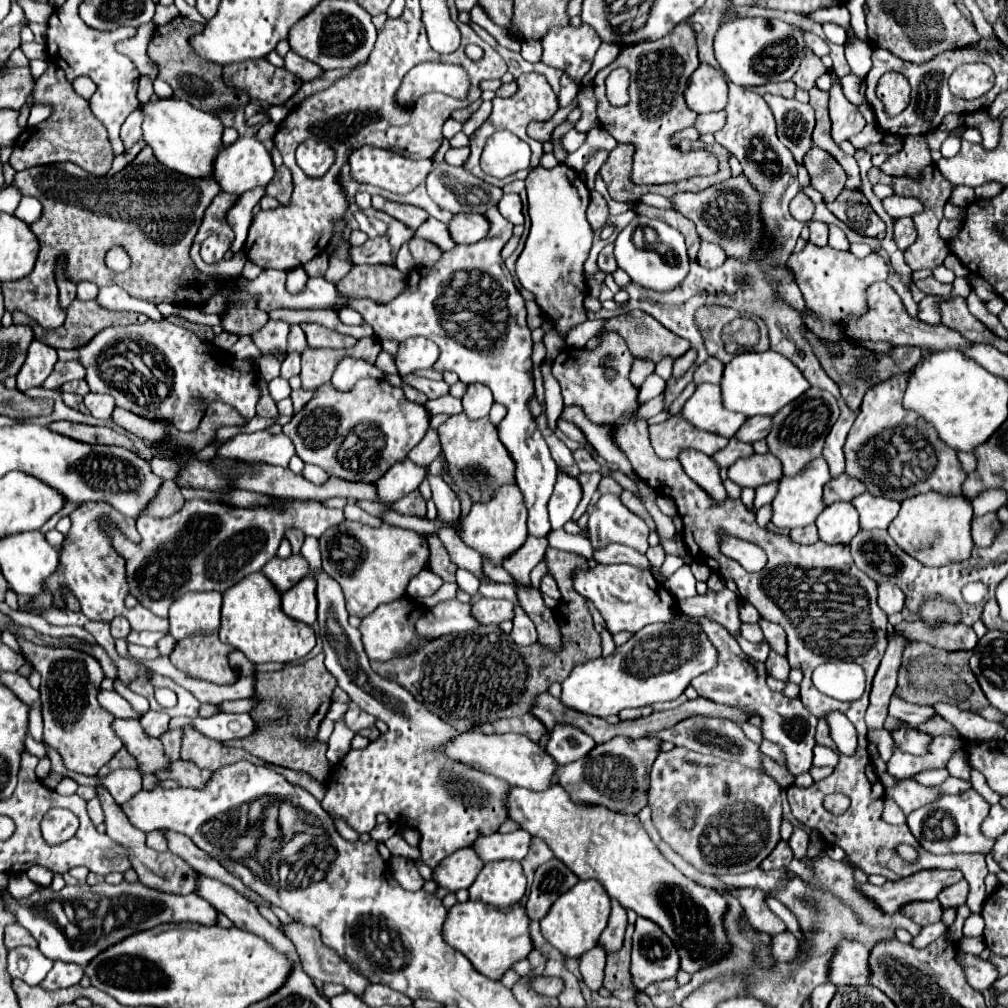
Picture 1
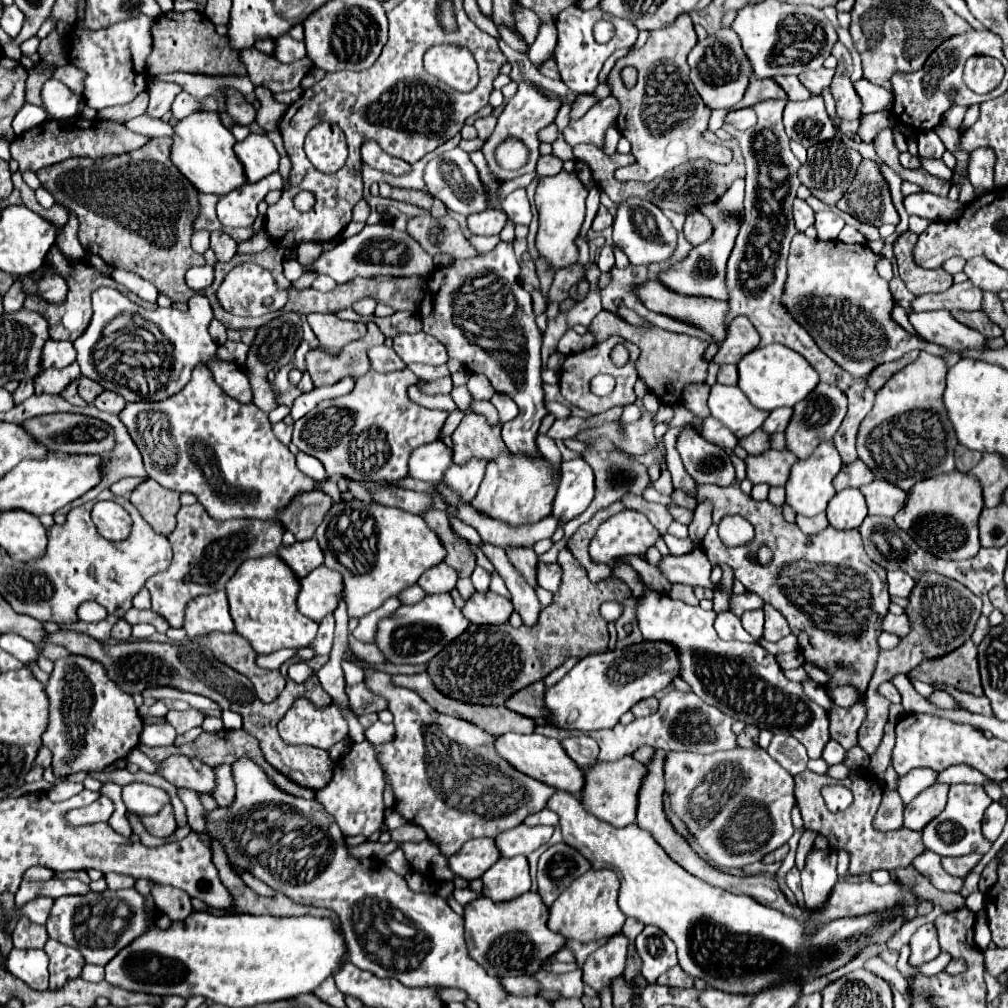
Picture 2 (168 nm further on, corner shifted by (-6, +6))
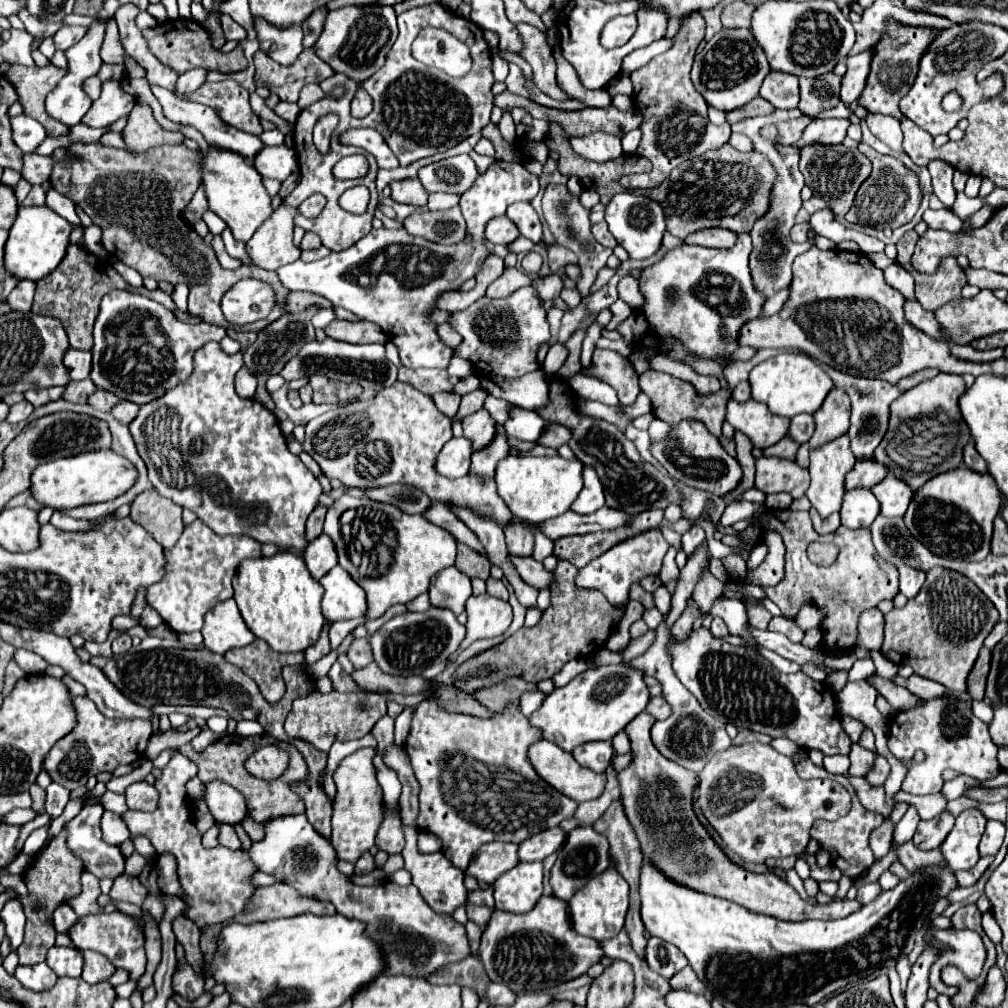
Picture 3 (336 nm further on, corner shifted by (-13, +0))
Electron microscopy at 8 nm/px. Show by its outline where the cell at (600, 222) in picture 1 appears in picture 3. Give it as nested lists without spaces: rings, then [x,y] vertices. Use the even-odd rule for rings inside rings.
[[[601,221],[601,223],[597,223],[597,225],[593,225],[593,235],[595,235],[595,239],[601,243],[601,245],[605,245],[605,247],[615,247],[617,245],[617,241],[615,241],[615,237],[609,233],[609,229],[607,229],[607,225],[605,225],[605,221]]]

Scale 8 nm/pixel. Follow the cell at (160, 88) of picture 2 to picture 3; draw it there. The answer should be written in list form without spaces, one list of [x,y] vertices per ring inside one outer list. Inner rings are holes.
[[[191,69],[189,73],[179,75],[177,85],[175,85],[175,95],[185,99],[189,93],[193,93],[193,89],[199,89],[203,85],[205,75],[207,75],[205,69]]]

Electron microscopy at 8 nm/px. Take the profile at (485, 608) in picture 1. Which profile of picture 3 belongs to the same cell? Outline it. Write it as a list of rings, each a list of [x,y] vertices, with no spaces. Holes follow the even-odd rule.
[[[487,593],[477,597],[471,595],[467,599],[465,611],[467,611],[467,637],[463,645],[469,645],[483,637],[503,635],[513,621],[511,605]]]

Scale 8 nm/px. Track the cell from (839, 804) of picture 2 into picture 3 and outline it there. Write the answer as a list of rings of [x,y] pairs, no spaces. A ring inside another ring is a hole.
[[[745,743],[731,745],[727,751],[717,753],[703,769],[697,773],[697,803],[707,817],[709,825],[719,833],[725,845],[725,853],[737,857],[743,865],[755,863],[765,865],[769,857],[787,857],[801,855],[809,843],[809,829],[813,821],[837,821],[847,815],[851,809],[851,795],[845,787],[831,779],[811,779],[803,781],[793,767],[793,761],[769,745],[763,743]]]

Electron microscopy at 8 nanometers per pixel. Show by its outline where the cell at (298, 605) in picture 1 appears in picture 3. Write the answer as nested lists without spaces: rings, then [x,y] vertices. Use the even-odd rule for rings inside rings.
[[[335,565],[319,583],[325,589],[321,601],[321,613],[325,621],[335,623],[343,619],[363,617],[367,609],[365,591],[349,577],[345,569]]]

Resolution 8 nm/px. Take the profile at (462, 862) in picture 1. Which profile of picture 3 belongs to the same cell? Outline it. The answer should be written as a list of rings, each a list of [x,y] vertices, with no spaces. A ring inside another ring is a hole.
[[[491,841],[485,843],[469,863],[469,869],[465,873],[473,875],[477,881],[493,883],[499,875],[513,869],[519,863],[517,859],[517,845],[515,843],[499,843]]]

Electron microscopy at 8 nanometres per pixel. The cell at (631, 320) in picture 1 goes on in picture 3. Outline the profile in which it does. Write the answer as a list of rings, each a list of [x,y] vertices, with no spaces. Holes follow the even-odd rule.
[[[647,369],[645,373],[641,373],[639,385],[641,385],[641,391],[651,399],[655,417],[659,417],[659,419],[663,419],[667,423],[677,423],[677,421],[685,421],[685,419],[701,421],[721,441],[725,451],[735,457],[735,441],[725,439],[721,435],[721,425],[725,421],[725,405],[727,405],[727,399],[731,397],[731,393],[721,389],[717,393],[709,393],[709,397],[701,397],[697,393],[697,389],[693,389],[693,385],[689,385],[687,381],[677,379],[673,375],[667,375],[667,373],[661,373],[661,371],[653,371],[653,369]]]

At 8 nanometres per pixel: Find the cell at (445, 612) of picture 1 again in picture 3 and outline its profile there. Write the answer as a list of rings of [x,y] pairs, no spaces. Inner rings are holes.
[[[429,607],[423,613],[403,613],[389,619],[373,637],[369,637],[375,663],[389,675],[421,675],[427,667],[445,661],[459,651],[465,639],[465,627],[457,621],[451,609]]]

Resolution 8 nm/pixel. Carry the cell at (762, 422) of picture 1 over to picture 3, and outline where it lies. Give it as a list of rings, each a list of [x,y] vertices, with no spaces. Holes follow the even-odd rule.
[[[797,415],[791,419],[787,435],[791,435],[793,441],[797,441],[797,443],[805,443],[813,435],[813,429],[815,429],[813,415]]]

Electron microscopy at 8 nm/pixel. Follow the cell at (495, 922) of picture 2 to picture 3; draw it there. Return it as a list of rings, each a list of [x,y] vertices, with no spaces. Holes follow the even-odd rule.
[[[549,895],[541,897],[537,905],[525,913],[515,915],[507,911],[493,911],[493,917],[485,925],[481,945],[479,945],[479,959],[485,965],[485,971],[491,981],[505,983],[515,993],[537,993],[545,991],[547,987],[555,987],[561,979],[569,981],[583,975],[593,963],[603,957],[599,943],[595,945],[593,939],[581,937],[573,931],[569,923],[567,903]],[[537,941],[553,941],[561,945],[539,945]]]

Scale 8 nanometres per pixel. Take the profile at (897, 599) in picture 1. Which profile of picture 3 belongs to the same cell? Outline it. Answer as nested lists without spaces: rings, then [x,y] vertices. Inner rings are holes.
[[[907,565],[899,567],[899,589],[907,599],[913,599],[925,583],[925,573]]]

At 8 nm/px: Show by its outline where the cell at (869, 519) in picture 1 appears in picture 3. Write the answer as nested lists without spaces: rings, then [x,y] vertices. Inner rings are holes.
[[[887,475],[871,491],[881,505],[881,515],[885,517],[903,517],[913,497],[913,491],[909,489],[909,485],[905,485],[893,475]]]

